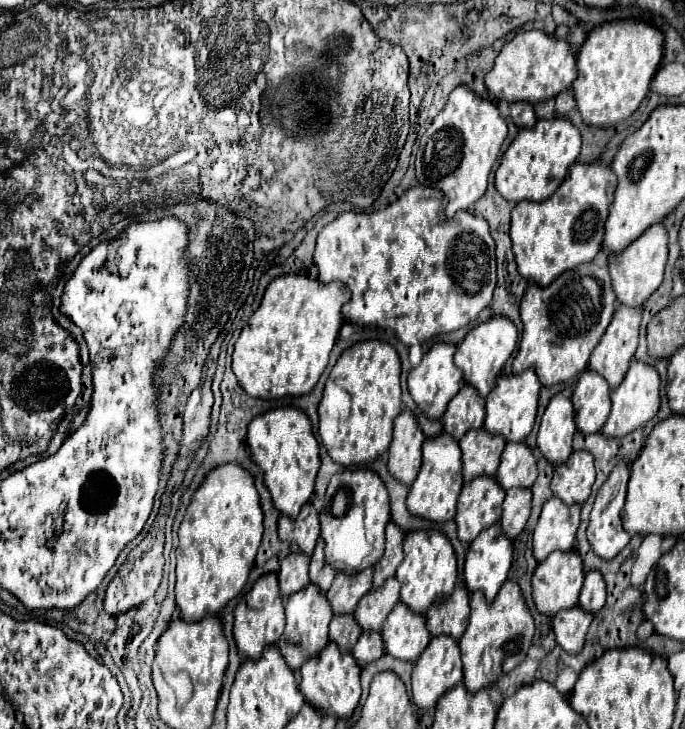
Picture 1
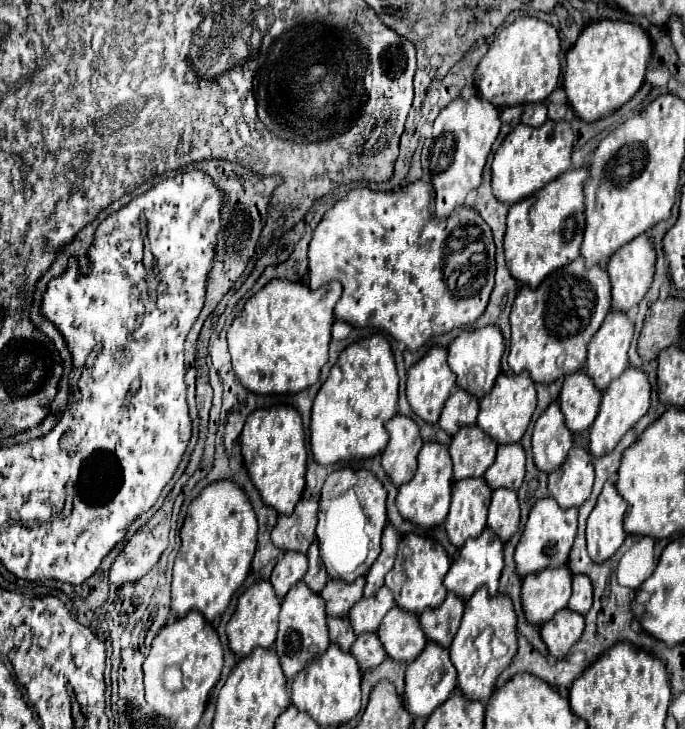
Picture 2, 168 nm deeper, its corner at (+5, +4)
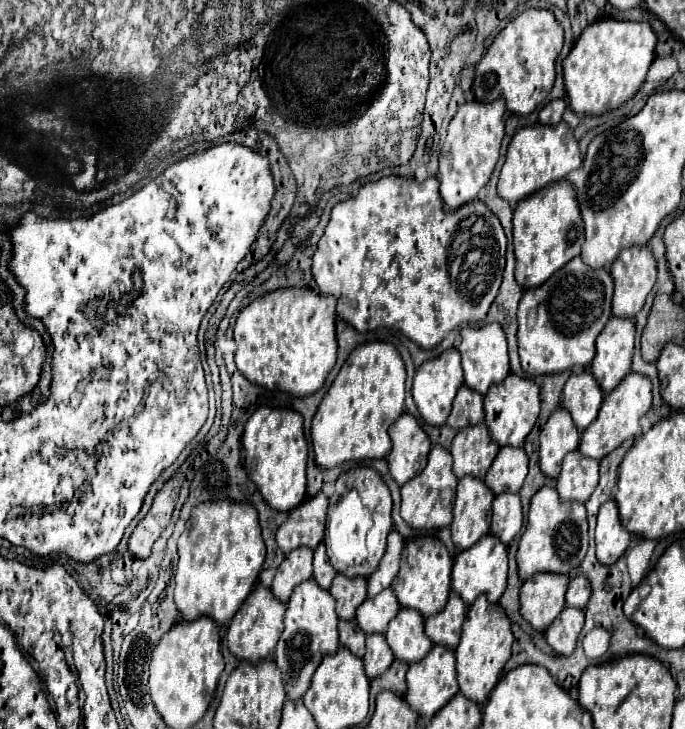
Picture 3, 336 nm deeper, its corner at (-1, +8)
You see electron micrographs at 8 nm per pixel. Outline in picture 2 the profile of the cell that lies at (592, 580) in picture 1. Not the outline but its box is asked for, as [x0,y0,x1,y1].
[568,575,592,615]

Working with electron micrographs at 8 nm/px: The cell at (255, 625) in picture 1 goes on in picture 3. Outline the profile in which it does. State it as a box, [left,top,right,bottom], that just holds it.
[228,585,286,663]

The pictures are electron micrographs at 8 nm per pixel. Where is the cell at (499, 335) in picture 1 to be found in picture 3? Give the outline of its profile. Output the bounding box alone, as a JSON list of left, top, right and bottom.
[456,323,510,395]

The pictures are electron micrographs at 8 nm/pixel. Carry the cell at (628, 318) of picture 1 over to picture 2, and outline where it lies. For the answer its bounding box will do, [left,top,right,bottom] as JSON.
[586,311,632,391]

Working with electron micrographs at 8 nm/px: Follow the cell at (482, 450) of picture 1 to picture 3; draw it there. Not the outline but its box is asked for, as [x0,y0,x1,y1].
[450,423,500,479]

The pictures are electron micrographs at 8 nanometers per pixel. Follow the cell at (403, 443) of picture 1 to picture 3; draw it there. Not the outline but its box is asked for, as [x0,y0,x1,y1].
[386,413,432,485]

